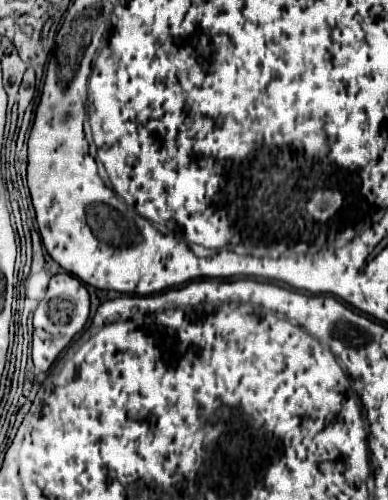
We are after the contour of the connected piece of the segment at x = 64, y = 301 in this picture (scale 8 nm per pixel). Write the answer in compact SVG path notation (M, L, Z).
M58 273L50 279L46 297L40 301L36 313L34 313L34 345L32 345L32 357L34 367L38 371L48 371L58 353L72 341L72 337L82 331L90 315L90 295L86 287L72 277L70 273Z

